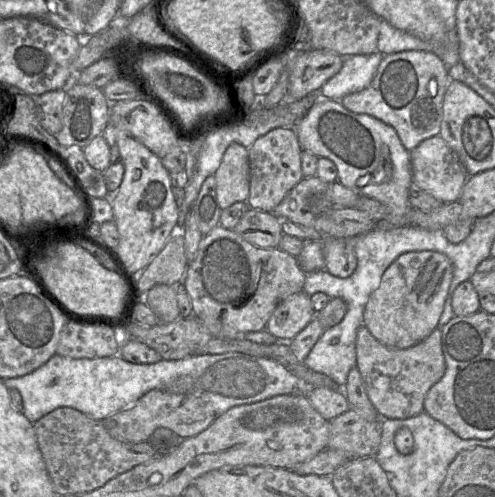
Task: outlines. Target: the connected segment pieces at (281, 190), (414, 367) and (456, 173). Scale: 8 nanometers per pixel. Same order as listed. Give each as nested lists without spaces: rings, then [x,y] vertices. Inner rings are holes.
[[[276,128],[258,138],[250,148],[250,191],[246,201],[252,209],[272,212],[289,191],[303,178],[302,147],[294,128]]]
[[[365,325],[359,327],[356,337],[356,368],[361,375],[367,396],[380,419],[407,419],[424,411],[426,394],[443,377],[446,370],[441,329],[436,327],[427,338],[410,348],[394,349],[380,343]]]
[[[436,136],[423,140],[410,151],[412,182],[442,203],[459,200],[462,188],[469,177],[457,154],[443,138]]]

